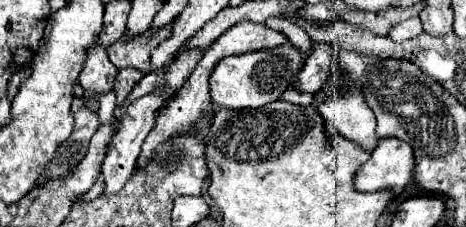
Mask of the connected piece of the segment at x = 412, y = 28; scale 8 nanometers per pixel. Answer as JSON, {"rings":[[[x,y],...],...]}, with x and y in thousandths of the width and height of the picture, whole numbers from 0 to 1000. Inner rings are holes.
{"rings":[[[873,79],[856,106],[848,106],[839,132],[835,132],[835,167],[848,176],[848,185],[869,185],[895,150],[903,150],[908,123],[903,123],[903,88],[899,79]]]}

